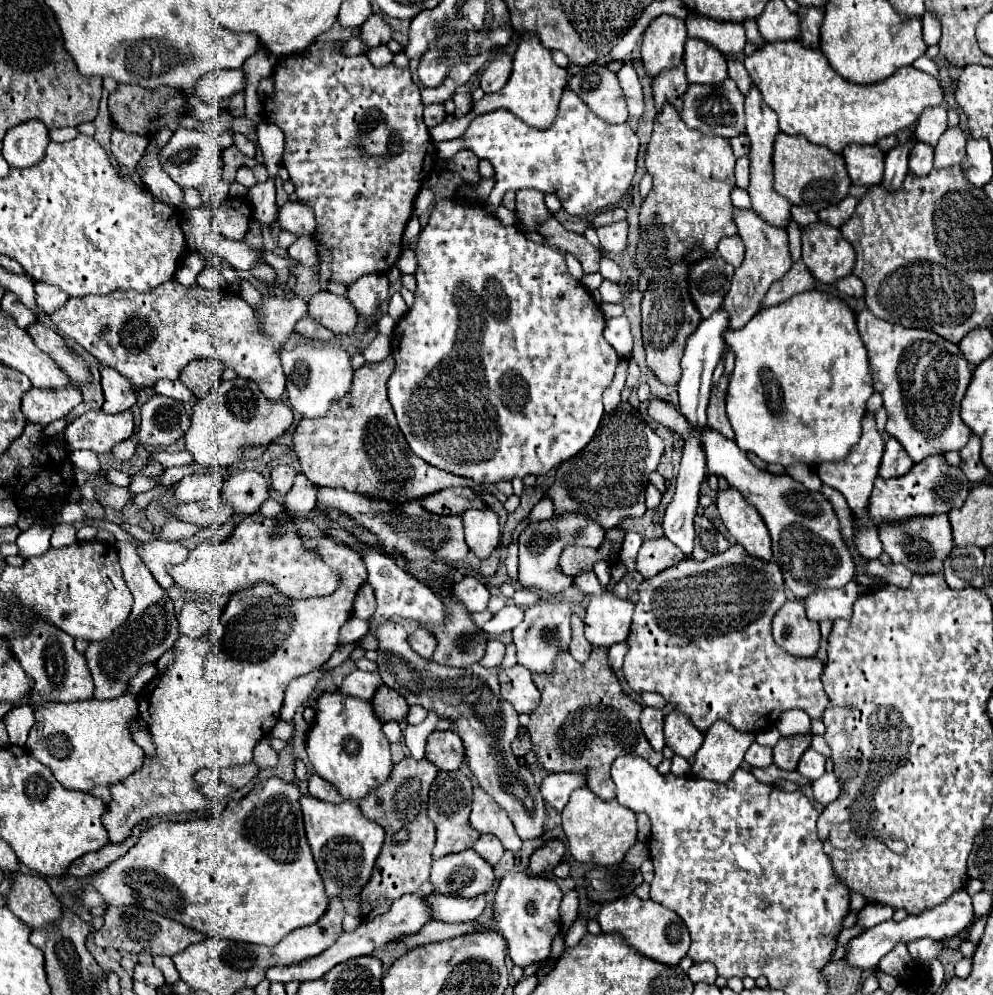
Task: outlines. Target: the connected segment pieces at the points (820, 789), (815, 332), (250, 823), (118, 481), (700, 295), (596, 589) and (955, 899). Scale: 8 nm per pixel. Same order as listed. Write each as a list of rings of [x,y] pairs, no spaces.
[[[830,772],[830,774],[824,774],[822,778],[814,780],[812,782],[812,794],[814,794],[814,800],[822,806],[828,806],[830,802],[834,802],[840,794],[840,784],[838,784],[836,776]]]
[[[808,290],[808,292],[800,292],[792,298],[788,298],[782,304],[776,304],[764,312],[758,312],[744,328],[738,330],[728,330],[726,334],[726,342],[728,348],[734,352],[736,362],[734,362],[734,372],[730,376],[730,384],[728,384],[728,396],[726,396],[726,414],[728,420],[736,432],[736,444],[744,450],[744,452],[754,452],[758,458],[762,458],[768,464],[782,464],[782,466],[792,466],[792,464],[808,464],[808,466],[818,466],[822,462],[838,462],[844,460],[850,450],[856,446],[856,442],[860,440],[860,420],[866,414],[866,400],[872,396],[874,388],[872,388],[872,368],[870,368],[870,358],[868,358],[868,350],[860,338],[858,326],[856,326],[856,316],[852,312],[852,308],[840,300],[834,294],[822,292],[822,290]]]
[[[272,776],[272,778],[266,778],[266,780],[258,782],[250,790],[250,794],[246,794],[242,800],[228,802],[224,812],[220,812],[216,816],[188,820],[188,822],[158,822],[158,824],[150,826],[146,832],[142,832],[140,840],[124,856],[120,856],[112,864],[108,864],[104,870],[94,874],[92,886],[104,898],[104,908],[110,908],[110,906],[140,906],[140,908],[152,910],[152,912],[156,912],[160,916],[172,918],[172,920],[176,920],[176,922],[180,922],[180,924],[184,924],[184,926],[188,926],[188,928],[192,928],[196,932],[202,932],[206,936],[218,936],[218,938],[226,938],[226,940],[250,942],[250,944],[260,944],[260,946],[276,946],[292,930],[308,926],[308,924],[314,924],[324,914],[326,904],[328,904],[328,896],[324,894],[322,878],[320,878],[320,874],[316,870],[310,846],[306,842],[300,798],[302,798],[302,792],[300,792],[298,786],[294,786],[294,784],[290,784],[290,782],[282,780],[282,778],[274,778]]]
[[[110,468],[110,470],[106,470],[104,474],[106,474],[106,480],[112,482],[112,484],[116,484],[116,486],[130,486],[130,480],[132,480],[132,478],[130,478],[128,474],[116,470],[116,468]]]
[[[708,256],[690,270],[690,292],[702,318],[708,318],[722,304],[732,274],[734,266],[724,262],[720,256]]]
[[[592,571],[575,576],[574,584],[592,594],[584,618],[586,640],[600,648],[610,648],[618,642],[624,642],[632,626],[634,604],[630,600],[620,600],[602,588]]]
[[[960,890],[960,894],[952,894],[952,898],[944,900],[942,904],[934,906],[932,910],[926,910],[924,914],[920,916],[906,916],[902,922],[894,922],[894,920],[886,920],[882,924],[876,924],[868,930],[864,930],[860,936],[852,938],[846,946],[848,946],[848,952],[846,956],[842,958],[844,962],[848,962],[850,966],[856,966],[856,968],[876,968],[880,958],[886,956],[894,946],[896,942],[912,942],[912,940],[918,940],[918,938],[934,938],[934,940],[942,940],[942,938],[950,938],[950,936],[956,936],[960,934],[974,918],[974,906],[972,906],[972,898],[968,896],[966,890]]]

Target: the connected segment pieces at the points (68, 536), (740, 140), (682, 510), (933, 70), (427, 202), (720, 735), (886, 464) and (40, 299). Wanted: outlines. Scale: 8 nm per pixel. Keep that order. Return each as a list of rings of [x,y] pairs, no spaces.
[[[60,524],[54,526],[54,534],[52,534],[52,546],[54,548],[64,548],[68,544],[76,542],[76,530],[70,524]]]
[[[742,134],[742,136],[732,138],[732,140],[730,140],[730,144],[732,144],[732,150],[734,150],[736,158],[740,158],[740,156],[744,156],[744,154],[748,152],[748,138],[746,138],[744,134]]]
[[[692,434],[692,438],[684,440],[684,452],[682,452],[682,464],[680,464],[680,472],[676,478],[676,494],[672,498],[672,502],[668,504],[664,516],[662,516],[662,528],[664,528],[664,536],[676,544],[686,556],[692,554],[692,540],[694,540],[694,528],[692,528],[692,520],[696,516],[696,508],[698,508],[698,496],[700,496],[700,484],[706,476],[706,462],[704,462],[704,452],[700,450],[700,442],[696,442],[696,434]]]
[[[922,56],[922,58],[918,58],[914,64],[912,64],[914,68],[918,68],[918,70],[924,70],[924,72],[928,72],[928,74],[932,74],[932,76],[938,76],[938,66],[930,60],[930,58],[926,58],[926,56]]]
[[[422,187],[414,202],[413,214],[419,216],[431,208],[434,202],[434,195],[428,188]]]
[[[716,722],[708,728],[702,748],[696,752],[692,774],[696,778],[728,782],[740,768],[744,752],[754,742],[754,734],[742,734],[728,722]]]
[[[888,438],[884,456],[882,456],[882,464],[880,464],[880,476],[898,478],[898,476],[904,476],[912,466],[914,466],[914,462],[908,456],[908,452],[904,450],[904,446],[900,446],[900,442],[896,438]]]
[[[36,282],[34,290],[36,290],[36,302],[46,314],[52,314],[54,310],[62,308],[66,304],[66,300],[70,298],[64,290],[60,290],[52,284],[44,284],[44,282]]]

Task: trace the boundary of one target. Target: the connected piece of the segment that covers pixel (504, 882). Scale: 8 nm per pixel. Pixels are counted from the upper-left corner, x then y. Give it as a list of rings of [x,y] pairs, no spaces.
[[[506,872],[502,876],[492,904],[492,924],[494,930],[504,936],[508,954],[516,966],[526,968],[528,964],[550,956],[552,940],[562,932],[560,902],[562,890],[550,878],[530,876],[526,872]]]

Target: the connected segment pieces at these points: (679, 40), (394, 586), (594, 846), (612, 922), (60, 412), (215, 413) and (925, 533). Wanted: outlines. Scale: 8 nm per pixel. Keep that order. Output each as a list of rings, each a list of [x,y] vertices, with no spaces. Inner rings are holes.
[[[658,16],[650,22],[642,38],[642,62],[648,76],[658,76],[682,62],[686,42],[684,20],[674,16]]]
[[[366,548],[362,554],[366,568],[368,568],[368,582],[374,588],[376,594],[376,602],[378,608],[374,612],[374,616],[370,619],[369,632],[373,628],[380,626],[382,620],[392,618],[392,616],[400,616],[400,618],[412,618],[418,620],[424,628],[436,628],[436,626],[444,626],[444,618],[446,618],[446,610],[442,600],[428,588],[424,586],[420,580],[416,580],[412,574],[408,574],[404,568],[400,568],[396,564],[396,560],[392,560],[392,556],[374,550],[374,548]]]
[[[588,788],[572,792],[568,806],[562,810],[562,828],[572,858],[594,866],[620,864],[626,850],[636,842],[636,814],[618,804],[618,800],[600,800]]]
[[[634,894],[618,898],[614,902],[602,904],[602,910],[598,912],[598,924],[602,932],[620,934],[630,948],[636,952],[662,962],[662,964],[678,964],[686,954],[690,946],[688,928],[684,926],[682,918],[678,918],[672,910],[664,908],[662,904],[654,900],[640,900]]]
[[[68,386],[68,390],[28,390],[22,398],[22,412],[28,422],[48,426],[54,420],[66,418],[68,412],[80,404],[82,394],[78,386]]]
[[[236,378],[220,382],[212,392],[194,404],[192,426],[184,434],[186,450],[192,454],[194,464],[200,466],[226,466],[232,468],[244,458],[244,446],[270,444],[292,426],[292,408],[284,402],[268,402],[254,382]]]
[[[936,514],[934,518],[914,518],[912,522],[904,522],[904,526],[888,526],[888,530],[880,530],[878,534],[884,552],[892,558],[892,562],[904,564],[914,574],[942,574],[944,560],[954,548],[952,528],[946,514]]]

